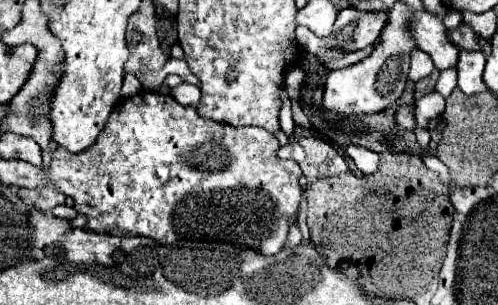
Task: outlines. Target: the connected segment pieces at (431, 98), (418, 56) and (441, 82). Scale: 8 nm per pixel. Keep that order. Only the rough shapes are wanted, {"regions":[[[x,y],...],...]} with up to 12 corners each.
{"regions":[[[440,94],[416,100],[416,124],[428,122],[444,112]],[[422,50],[411,54],[410,80],[426,78],[434,64]],[[456,68],[440,74],[436,92],[446,98],[456,86]]]}

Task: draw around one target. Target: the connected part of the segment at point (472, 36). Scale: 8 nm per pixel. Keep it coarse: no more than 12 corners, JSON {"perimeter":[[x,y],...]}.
{"perimeter":[[466,22],[446,30],[460,50],[480,50],[480,34]]}

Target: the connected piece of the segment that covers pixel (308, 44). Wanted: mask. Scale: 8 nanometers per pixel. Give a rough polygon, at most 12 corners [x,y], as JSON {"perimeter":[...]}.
{"perimeter":[[344,8],[326,46],[312,32],[296,38],[316,58],[336,58],[374,44],[388,14]]}

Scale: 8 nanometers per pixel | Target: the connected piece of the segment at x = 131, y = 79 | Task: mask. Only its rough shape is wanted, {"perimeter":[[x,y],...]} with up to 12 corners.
{"perimeter":[[126,74],[122,96],[134,96],[142,90],[134,74]]}

